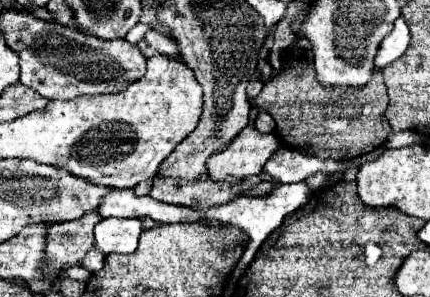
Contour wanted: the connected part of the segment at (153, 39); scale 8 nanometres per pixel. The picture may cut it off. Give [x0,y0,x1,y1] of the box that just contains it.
[145,29,179,59]

